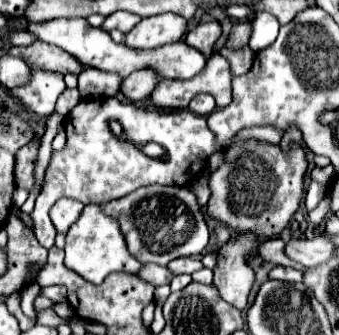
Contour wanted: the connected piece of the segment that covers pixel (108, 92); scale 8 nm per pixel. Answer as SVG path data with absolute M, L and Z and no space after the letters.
M84 68L78 76L78 90L82 98L108 98L118 94L120 84L124 78L112 72L96 70L96 68Z

